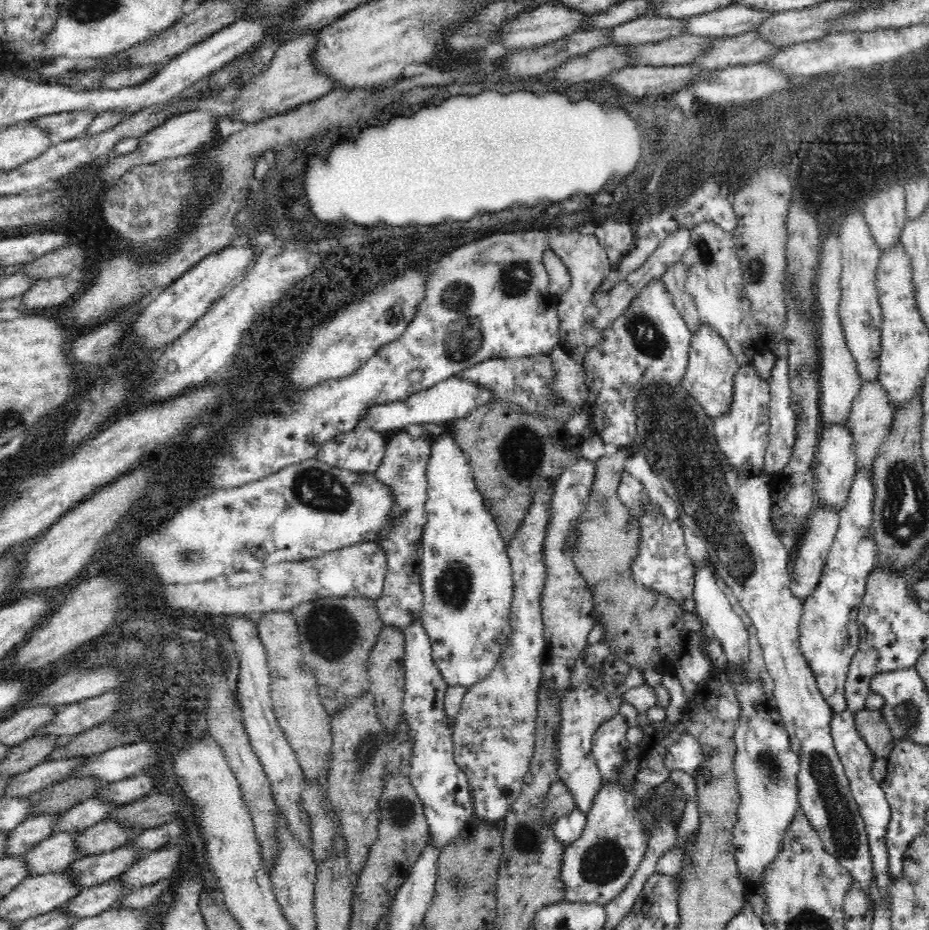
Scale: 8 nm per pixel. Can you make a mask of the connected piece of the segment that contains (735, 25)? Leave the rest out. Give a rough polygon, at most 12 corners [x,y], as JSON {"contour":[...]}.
{"contour":[[734,5],[683,20],[688,34],[754,31],[770,13]]}

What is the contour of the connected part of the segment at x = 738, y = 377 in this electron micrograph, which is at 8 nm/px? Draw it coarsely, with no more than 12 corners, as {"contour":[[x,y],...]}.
{"contour":[[739,365],[719,449],[749,478],[765,474],[769,382]]}

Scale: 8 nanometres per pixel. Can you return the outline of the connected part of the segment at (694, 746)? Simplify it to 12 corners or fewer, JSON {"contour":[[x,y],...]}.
{"contour":[[687,731],[670,746],[664,763],[696,772],[704,762],[701,744]]}

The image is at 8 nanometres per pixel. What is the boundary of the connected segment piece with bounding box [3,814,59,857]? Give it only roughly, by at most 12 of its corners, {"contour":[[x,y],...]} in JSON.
{"contour":[[38,814],[9,830],[3,856],[23,855],[54,835],[58,814]]}

